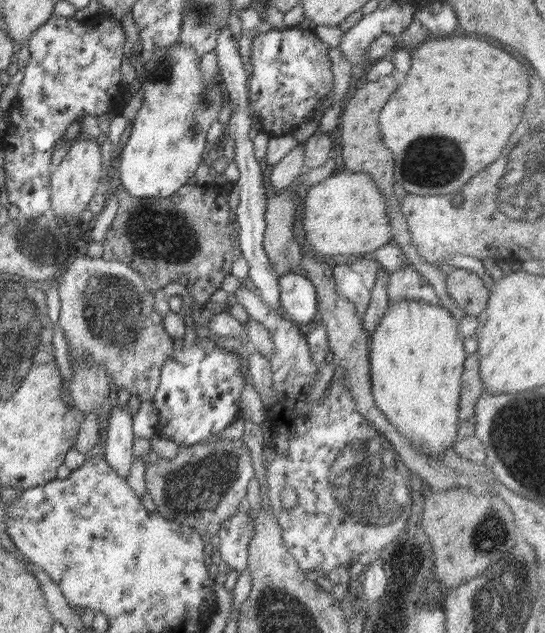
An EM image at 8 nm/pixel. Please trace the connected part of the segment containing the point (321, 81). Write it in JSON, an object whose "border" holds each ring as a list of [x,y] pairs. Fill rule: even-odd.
{"border":[[[272,27],[255,37],[248,87],[249,99],[262,132],[274,137],[292,133],[324,102],[333,91],[330,49],[315,36],[312,29]]]}

